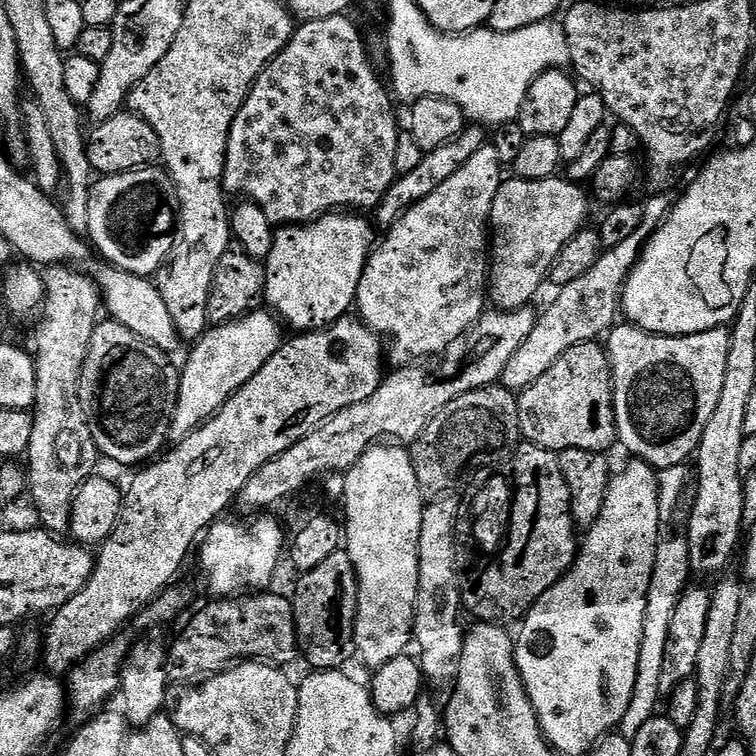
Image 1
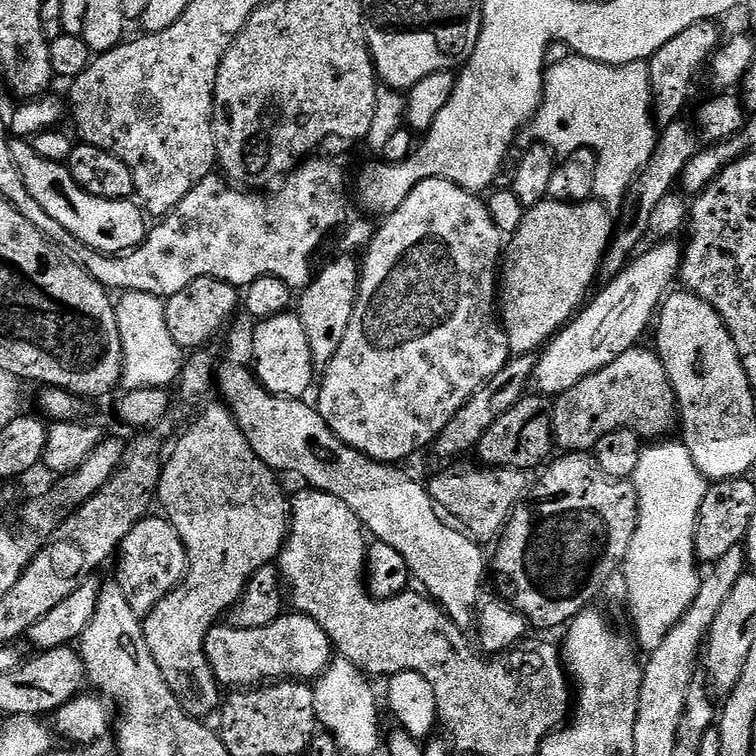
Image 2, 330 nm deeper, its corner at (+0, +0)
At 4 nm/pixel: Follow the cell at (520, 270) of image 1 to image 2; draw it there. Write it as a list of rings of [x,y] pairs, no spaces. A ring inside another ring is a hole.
[[[547,198],[541,201],[540,204],[529,207],[525,211],[524,217],[522,218],[522,226],[518,226],[518,230],[511,233],[510,240],[512,240],[512,245],[509,248],[507,245],[506,255],[502,260],[502,279],[498,284],[498,316],[504,325],[504,333],[508,339],[509,353],[518,356],[539,353],[556,336],[560,329],[580,311],[585,301],[589,299],[590,293],[593,291],[592,283],[598,280],[600,276],[600,264],[603,262],[604,255],[608,253],[608,248],[614,239],[614,216],[612,220],[612,216],[608,212],[611,212],[609,205],[596,198],[581,200],[579,202]]]

